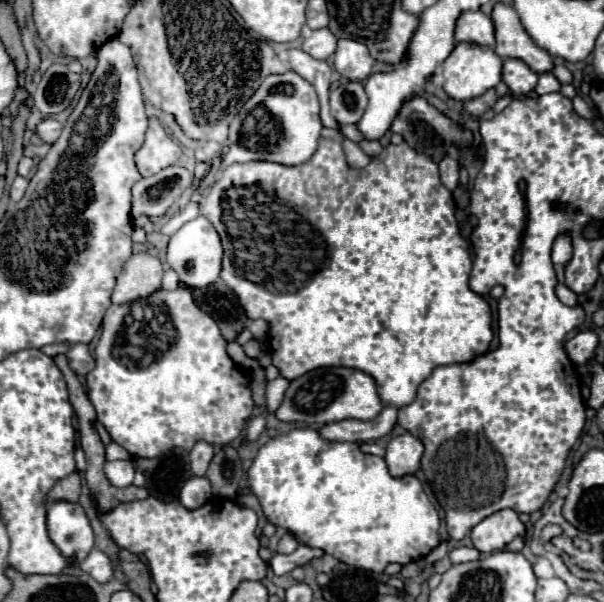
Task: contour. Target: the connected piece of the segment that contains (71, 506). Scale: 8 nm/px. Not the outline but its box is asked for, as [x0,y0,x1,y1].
[46,501,94,561]

